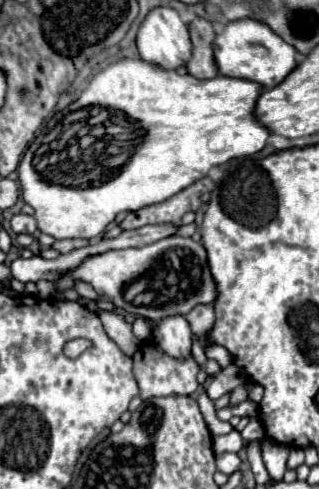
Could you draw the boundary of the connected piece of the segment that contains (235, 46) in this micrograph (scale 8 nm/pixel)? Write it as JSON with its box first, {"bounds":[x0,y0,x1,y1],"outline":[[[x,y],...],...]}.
{"bounds":[213,18,299,90],"outline":[[[251,18],[229,22],[225,30],[217,34],[213,42],[213,52],[219,74],[257,82],[265,90],[279,86],[279,82],[283,82],[283,78],[287,78],[287,74],[291,74],[291,70],[295,70],[295,66],[299,64],[299,52],[291,44],[279,38],[269,26],[263,26],[261,22]]]}

